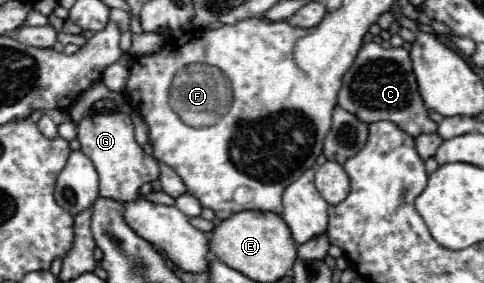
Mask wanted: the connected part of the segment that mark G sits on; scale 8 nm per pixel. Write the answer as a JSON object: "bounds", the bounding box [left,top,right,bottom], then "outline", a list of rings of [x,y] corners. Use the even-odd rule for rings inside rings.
{"bounds":[77,111,159,201],"outline":[[[121,111],[91,113],[81,119],[77,139],[81,153],[85,153],[99,173],[99,195],[115,201],[133,201],[139,197],[139,187],[159,177],[159,161],[137,145],[133,135],[133,123],[129,115]]]}

